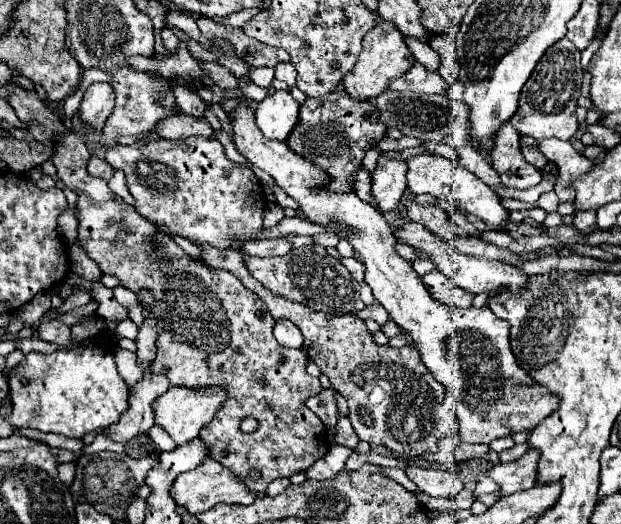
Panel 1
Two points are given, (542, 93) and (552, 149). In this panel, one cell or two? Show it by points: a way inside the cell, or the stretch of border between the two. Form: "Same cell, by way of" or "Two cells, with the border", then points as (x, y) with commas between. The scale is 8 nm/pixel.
Two cells, with the border (534, 140), (555, 138), (558, 140), (569, 141)

